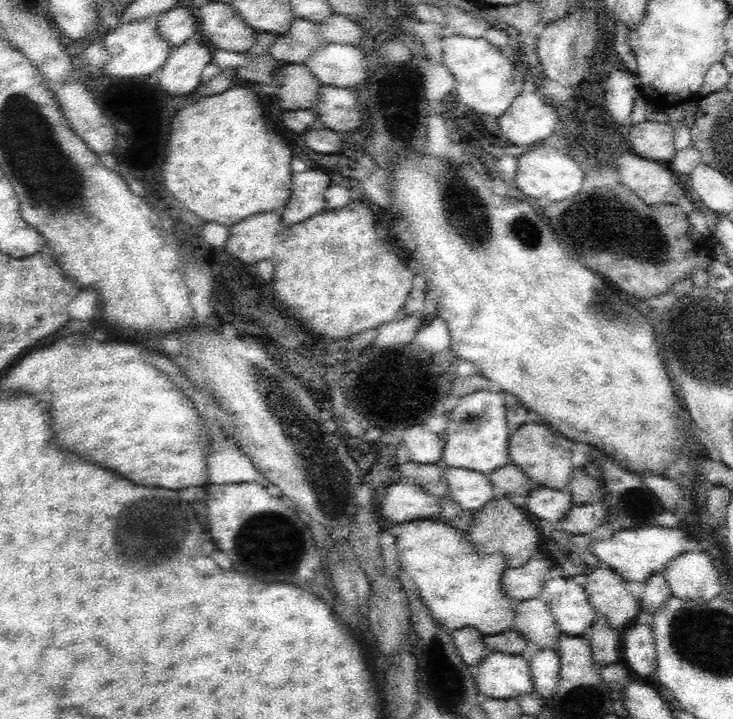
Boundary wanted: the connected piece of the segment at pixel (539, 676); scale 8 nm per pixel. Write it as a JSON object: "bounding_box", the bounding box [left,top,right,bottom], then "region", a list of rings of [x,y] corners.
{"bounding_box":[530,650,560,700],"region":[[[540,650],[534,658],[530,658],[530,664],[532,664],[534,692],[538,692],[546,700],[554,698],[554,692],[558,690],[558,682],[560,682],[558,652],[556,650]]]}

